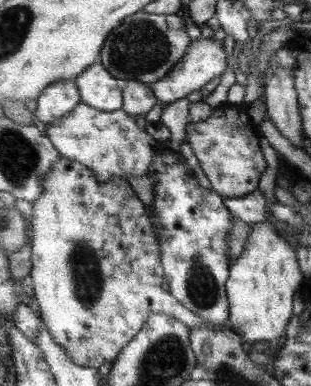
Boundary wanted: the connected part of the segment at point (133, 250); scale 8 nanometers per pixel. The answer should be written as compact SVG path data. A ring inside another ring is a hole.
M62 157L54 164L51 172L44 179L44 188L46 189L44 189L42 197L38 197L38 199L32 203L33 270L31 272L31 280L33 281L33 290L38 303L38 310L40 311L40 315L42 315L46 329L54 335L54 339L56 339L60 345L64 345L64 349L68 351L70 359L74 359L76 364L81 367L100 368L104 362L114 363L114 360L122 353L124 346L132 341L132 338L135 338L135 334L146 324L148 315L154 313L172 315L172 317L191 328L194 328L194 326L204 326L204 328L211 328L213 330L230 329L228 319L214 326L212 322L204 321L204 319L198 317L198 315L194 315L192 311L187 310L182 303L179 303L170 292L164 292L164 290L160 288L160 286L162 286L162 278L166 278L166 276L162 276L163 263L160 262L160 248L158 248L158 244L154 242L154 230L152 230L150 220L146 218L144 205L138 197L136 197L128 181L122 178L114 178L108 182L100 182L95 172L88 166L80 162L75 162L75 160Z

